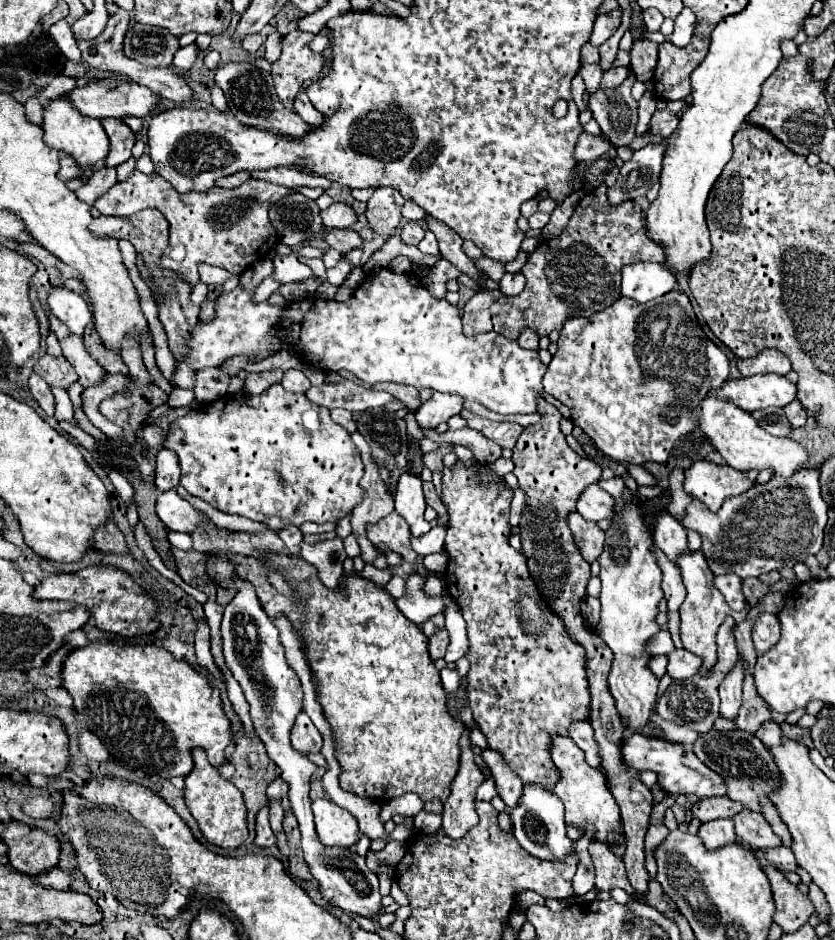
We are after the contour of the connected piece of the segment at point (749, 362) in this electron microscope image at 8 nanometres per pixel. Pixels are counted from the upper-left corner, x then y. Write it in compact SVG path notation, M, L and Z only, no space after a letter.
M762 350L752 358L746 360L738 360L738 370L742 372L742 376L754 376L754 374L788 374L790 368L790 360L778 352L778 350Z

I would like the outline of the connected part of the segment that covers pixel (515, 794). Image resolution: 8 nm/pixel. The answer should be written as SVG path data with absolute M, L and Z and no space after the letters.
M492 748L482 750L482 758L484 758L484 762L486 762L486 766L488 766L488 770L490 770L492 778L494 778L498 796L504 800L504 804L508 808L514 808L518 804L520 794L522 794L522 780L520 780L520 776Z

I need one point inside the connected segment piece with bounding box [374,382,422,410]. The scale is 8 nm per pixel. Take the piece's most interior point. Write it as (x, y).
(407, 394)

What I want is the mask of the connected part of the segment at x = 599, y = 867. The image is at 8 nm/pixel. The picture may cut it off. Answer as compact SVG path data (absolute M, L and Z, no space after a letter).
M592 840L588 846L588 852L592 856L592 864L596 868L596 888L598 890L612 890L622 888L632 898L636 898L636 890L630 886L624 864L604 846L600 840Z

